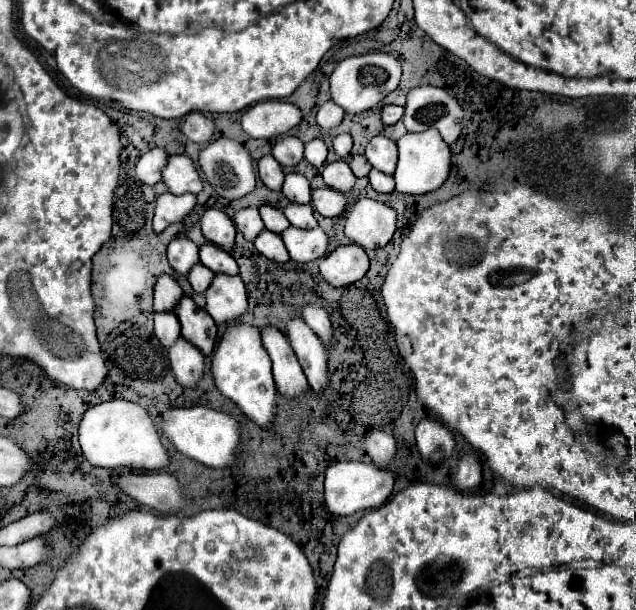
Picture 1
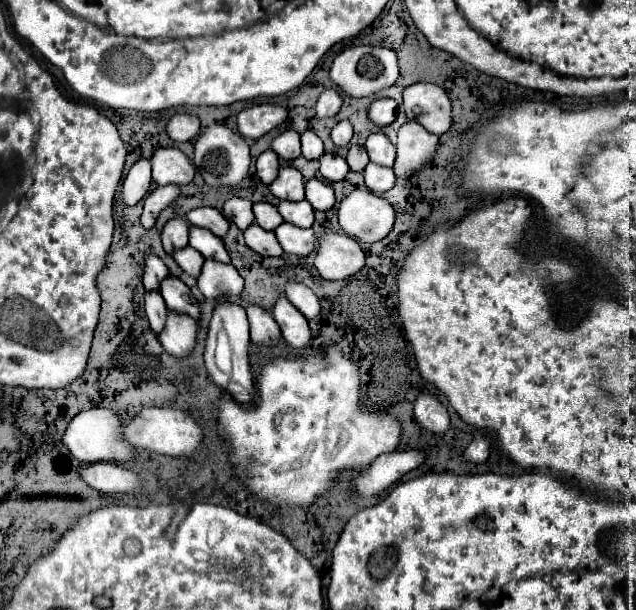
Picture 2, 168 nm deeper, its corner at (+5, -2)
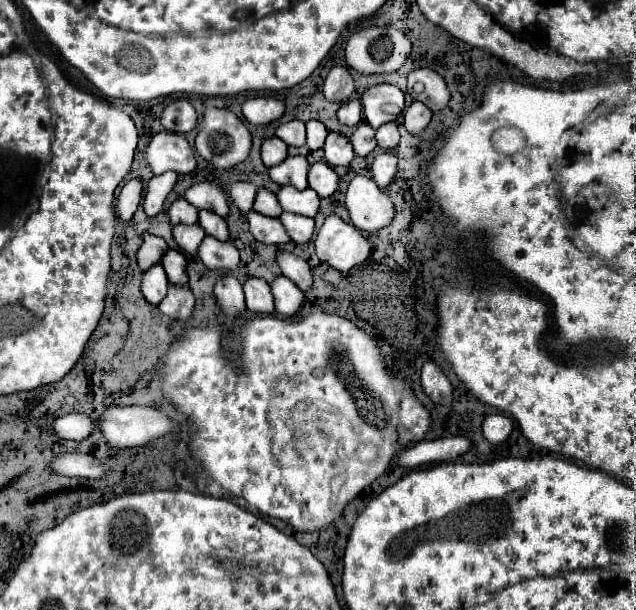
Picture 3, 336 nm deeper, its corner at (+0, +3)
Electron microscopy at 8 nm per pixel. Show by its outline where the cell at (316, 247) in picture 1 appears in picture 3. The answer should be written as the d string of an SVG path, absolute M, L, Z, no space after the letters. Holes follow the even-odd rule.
M284 212L280 222L286 228L290 240L296 242L296 244L308 242L312 238L312 234L314 234L314 218L306 218L306 216Z

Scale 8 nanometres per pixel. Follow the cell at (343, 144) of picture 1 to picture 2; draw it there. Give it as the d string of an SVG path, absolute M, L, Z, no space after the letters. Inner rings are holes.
M345 119L345 121L339 121L339 123L331 129L331 139L333 139L333 143L335 143L337 147L349 145L351 137L353 137L353 127L351 127L351 123L349 123L347 119Z

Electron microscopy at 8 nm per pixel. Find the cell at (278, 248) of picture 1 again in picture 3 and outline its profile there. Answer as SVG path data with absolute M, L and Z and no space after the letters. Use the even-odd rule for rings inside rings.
M248 212L246 214L248 224L250 224L250 232L252 236L262 242L262 244L274 244L274 246L284 246L290 242L282 222L278 218L268 218L264 214L258 212Z

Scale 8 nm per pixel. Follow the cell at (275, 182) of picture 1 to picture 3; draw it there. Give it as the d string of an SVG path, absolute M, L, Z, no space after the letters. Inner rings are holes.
M272 136L272 138L264 140L264 144L262 144L262 162L264 162L266 168L278 166L286 156L288 156L288 146L280 138Z

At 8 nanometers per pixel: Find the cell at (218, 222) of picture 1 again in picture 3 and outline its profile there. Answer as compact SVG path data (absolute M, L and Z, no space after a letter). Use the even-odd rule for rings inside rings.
M200 182L200 184L194 184L192 188L186 190L184 198L198 210L210 210L214 214L218 214L220 218L226 218L228 216L228 196L218 188L218 186L212 186L208 182Z

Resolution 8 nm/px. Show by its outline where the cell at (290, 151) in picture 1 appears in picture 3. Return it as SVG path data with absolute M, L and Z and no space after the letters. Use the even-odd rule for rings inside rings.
M292 120L286 124L280 124L276 130L276 136L284 140L288 146L304 146L306 144L306 128L304 122Z

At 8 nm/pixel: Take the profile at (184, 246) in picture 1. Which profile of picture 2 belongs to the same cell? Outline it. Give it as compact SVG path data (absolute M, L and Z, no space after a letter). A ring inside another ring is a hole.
M181 217L169 219L161 231L163 247L167 253L173 253L175 249L181 249L189 243L189 223Z

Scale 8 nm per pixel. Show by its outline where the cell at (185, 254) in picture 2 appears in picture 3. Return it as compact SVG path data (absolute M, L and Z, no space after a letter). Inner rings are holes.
M192 224L192 226L174 226L172 230L174 234L174 240L176 244L180 246L182 252L190 254L190 256L196 256L198 254L198 248L200 248L200 242L204 240L204 232L200 230L198 224Z

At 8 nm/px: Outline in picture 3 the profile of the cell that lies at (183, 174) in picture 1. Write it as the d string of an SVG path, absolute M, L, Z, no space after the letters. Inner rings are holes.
M160 132L156 134L146 150L146 160L154 174L164 174L174 170L178 174L190 174L196 168L194 150L182 138L182 134Z

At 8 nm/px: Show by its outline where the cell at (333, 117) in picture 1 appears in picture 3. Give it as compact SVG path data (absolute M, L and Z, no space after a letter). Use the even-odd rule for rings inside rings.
M336 66L328 72L324 80L324 96L330 102L346 102L354 92L354 82L346 66Z

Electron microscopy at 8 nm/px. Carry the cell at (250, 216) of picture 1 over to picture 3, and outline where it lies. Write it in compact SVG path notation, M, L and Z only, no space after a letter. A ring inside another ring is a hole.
M236 182L230 186L230 200L238 206L242 214L248 214L254 206L256 186L252 182Z

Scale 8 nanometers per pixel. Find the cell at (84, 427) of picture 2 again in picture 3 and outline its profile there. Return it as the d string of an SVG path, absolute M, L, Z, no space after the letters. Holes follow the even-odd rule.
M72 412L54 420L54 432L64 440L76 440L76 442L86 440L96 430L96 426L98 422L94 418L80 412Z

